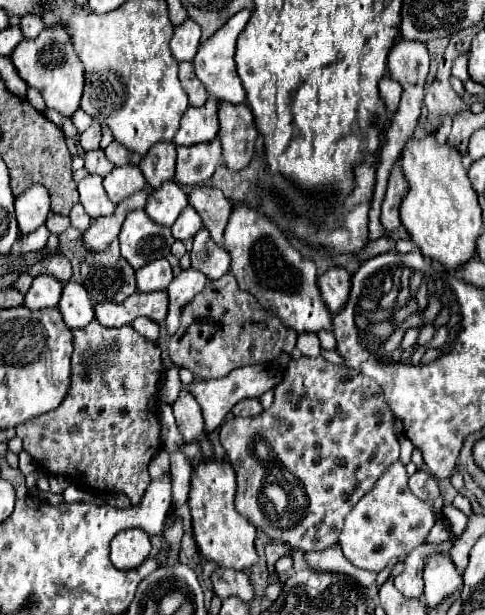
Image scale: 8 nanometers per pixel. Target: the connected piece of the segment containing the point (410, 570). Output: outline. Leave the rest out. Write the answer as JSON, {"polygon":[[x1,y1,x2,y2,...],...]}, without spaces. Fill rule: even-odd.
{"polygon":[[445,541,439,545,423,543,421,547,415,547,403,561,401,573,395,577,395,587,405,597,421,597,421,583,423,583,423,567,427,557,431,555,449,555,453,543]]}

